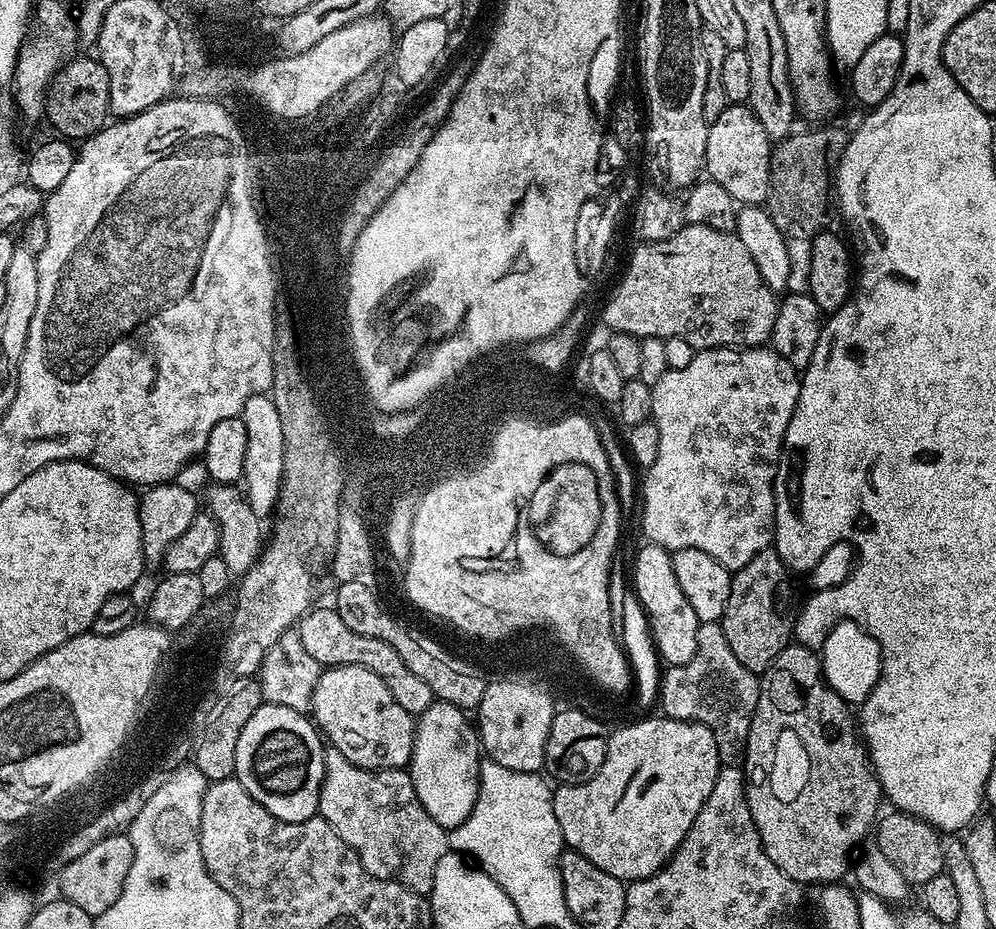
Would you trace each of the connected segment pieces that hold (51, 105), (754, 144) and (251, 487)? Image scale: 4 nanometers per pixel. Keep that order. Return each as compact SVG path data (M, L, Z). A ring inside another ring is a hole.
M95 55L69 59L56 73L44 106L44 116L57 128L61 137L72 142L83 142L109 123L110 74Z
M747 103L729 104L728 108L722 110L722 114L718 114L718 118L708 125L703 171L707 179L718 182L718 186L722 186L722 190L726 190L726 194L730 194L730 198L734 198L737 205L763 205L767 201L770 190L770 158L773 147L773 141L768 139L762 122L758 122L758 118Z
M262 392L246 398L246 406L242 415L246 422L246 462L242 488L246 493L248 503L256 509L257 516L264 518L275 507L284 478L282 423L273 397Z

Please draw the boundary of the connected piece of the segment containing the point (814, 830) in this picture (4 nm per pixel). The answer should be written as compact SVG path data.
M789 643L787 648L783 648L776 655L774 662L770 662L768 669L759 677L759 682L758 706L754 710L754 718L750 722L750 734L747 744L744 745L742 767L750 814L754 818L758 838L766 850L766 858L770 858L770 862L774 862L774 866L778 866L778 870L782 870L782 874L786 874L791 880L797 880L801 886L808 886L808 884L823 886L843 881L845 879L843 876L847 872L849 875L850 872L850 857L865 843L864 835L867 832L869 835L873 831L878 820L878 813L881 811L880 800L882 804L880 779L876 776L876 771L872 769L872 761L868 759L868 749L858 731L857 717L849 703L828 685L821 668L821 657L813 649L807 648L805 644Z

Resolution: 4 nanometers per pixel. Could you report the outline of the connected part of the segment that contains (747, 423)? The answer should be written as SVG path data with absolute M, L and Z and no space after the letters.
M761 346L759 348L706 348L697 351L681 368L669 367L668 372L662 374L662 378L658 378L656 384L651 385L651 421L658 426L658 458L654 458L654 466L650 466L643 473L644 505L640 508L640 524L644 527L643 539L647 543L662 546L671 553L687 548L702 550L730 570L746 566L750 558L773 547L776 535L776 471L780 465L784 435L790 426L790 418L798 402L801 383L797 368L790 366L790 362L786 362L786 358L782 358L771 347Z

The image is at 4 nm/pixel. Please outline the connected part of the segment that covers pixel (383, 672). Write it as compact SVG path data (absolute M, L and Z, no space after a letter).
M313 607L305 612L298 621L298 631L302 634L302 643L322 666L335 666L338 664L353 664L354 666L366 666L366 670L374 670L382 682L394 694L394 702L402 706L413 718L418 718L425 710L434 703L434 697L430 686L423 678L416 677L402 662L402 658L395 650L386 646L386 642L378 642L378 638L366 638L366 634L358 634L338 618L335 607Z

